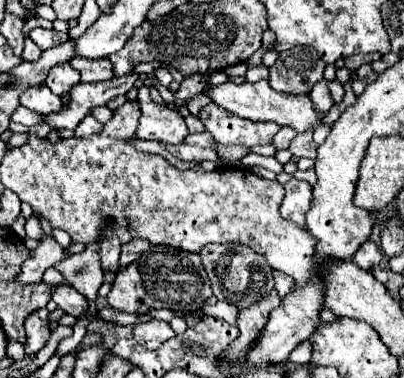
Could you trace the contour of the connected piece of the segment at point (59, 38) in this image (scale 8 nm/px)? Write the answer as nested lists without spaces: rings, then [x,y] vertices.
[[[34,28],[28,36],[40,46],[40,50],[60,46],[68,40],[68,34],[62,34],[62,32],[56,32],[56,30],[44,30],[44,28]]]

